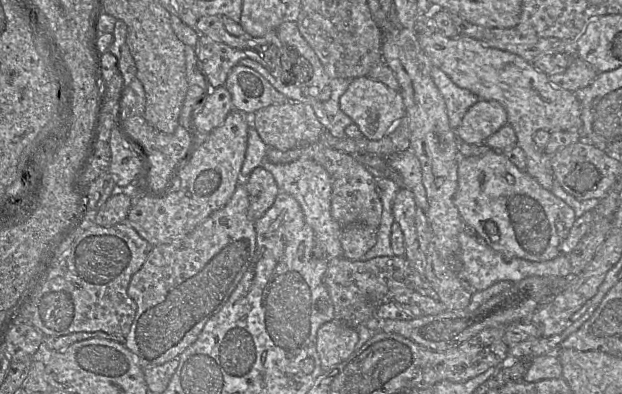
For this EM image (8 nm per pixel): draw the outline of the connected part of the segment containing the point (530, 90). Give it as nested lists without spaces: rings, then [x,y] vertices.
[[[441,31],[432,35],[418,35],[419,44],[433,65],[444,71],[455,84],[471,91],[480,99],[498,101],[505,108],[508,124],[517,136],[517,145],[525,153],[526,172],[543,188],[551,191],[555,179],[550,156],[538,149],[533,137],[538,130],[581,131],[580,95],[554,86],[546,73],[539,71],[522,57],[489,47],[472,37],[449,38]]]

